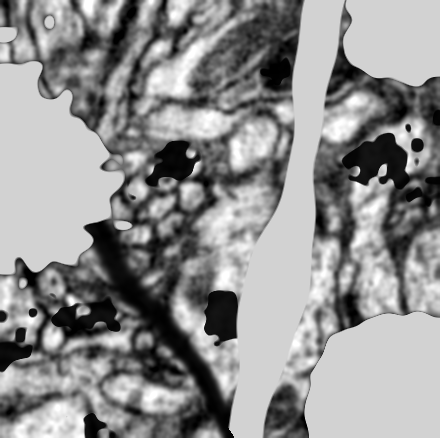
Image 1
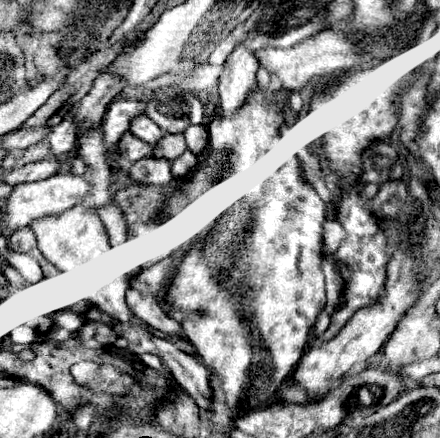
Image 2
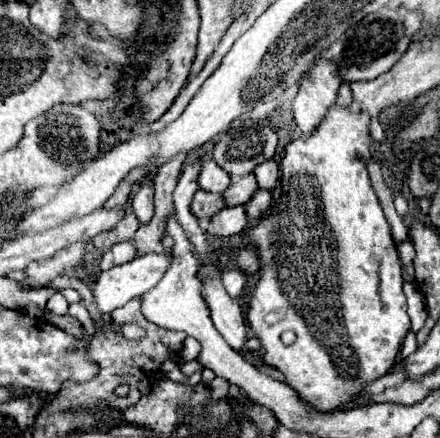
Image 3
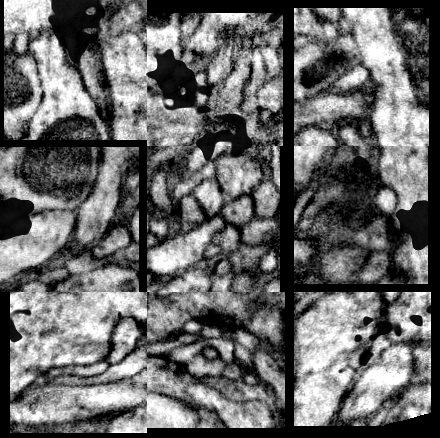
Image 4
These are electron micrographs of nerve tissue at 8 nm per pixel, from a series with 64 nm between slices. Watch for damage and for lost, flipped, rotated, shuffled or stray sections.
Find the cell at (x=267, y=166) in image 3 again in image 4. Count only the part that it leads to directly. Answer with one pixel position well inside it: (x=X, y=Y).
(x=267, y=200)

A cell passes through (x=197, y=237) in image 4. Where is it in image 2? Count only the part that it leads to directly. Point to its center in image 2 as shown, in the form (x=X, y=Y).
(x=26, y=203)

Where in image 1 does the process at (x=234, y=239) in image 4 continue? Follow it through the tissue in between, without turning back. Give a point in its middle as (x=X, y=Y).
(x=130, y=235)

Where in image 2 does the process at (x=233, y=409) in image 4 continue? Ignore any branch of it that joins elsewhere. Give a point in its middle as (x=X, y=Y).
(x=102, y=378)

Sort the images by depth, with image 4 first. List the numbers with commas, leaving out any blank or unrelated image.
4, 1, 2, 3

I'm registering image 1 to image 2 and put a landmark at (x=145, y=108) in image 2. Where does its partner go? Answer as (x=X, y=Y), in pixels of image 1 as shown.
(x=138, y=160)

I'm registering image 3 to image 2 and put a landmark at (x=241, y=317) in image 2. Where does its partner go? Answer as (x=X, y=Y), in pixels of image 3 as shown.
(x=325, y=339)

